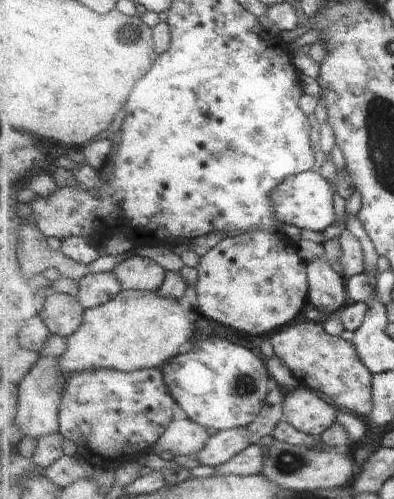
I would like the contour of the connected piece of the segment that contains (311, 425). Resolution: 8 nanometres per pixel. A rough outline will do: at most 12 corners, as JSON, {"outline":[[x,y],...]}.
{"outline":[[300,384],[285,396],[286,421],[319,437],[338,409]]}

